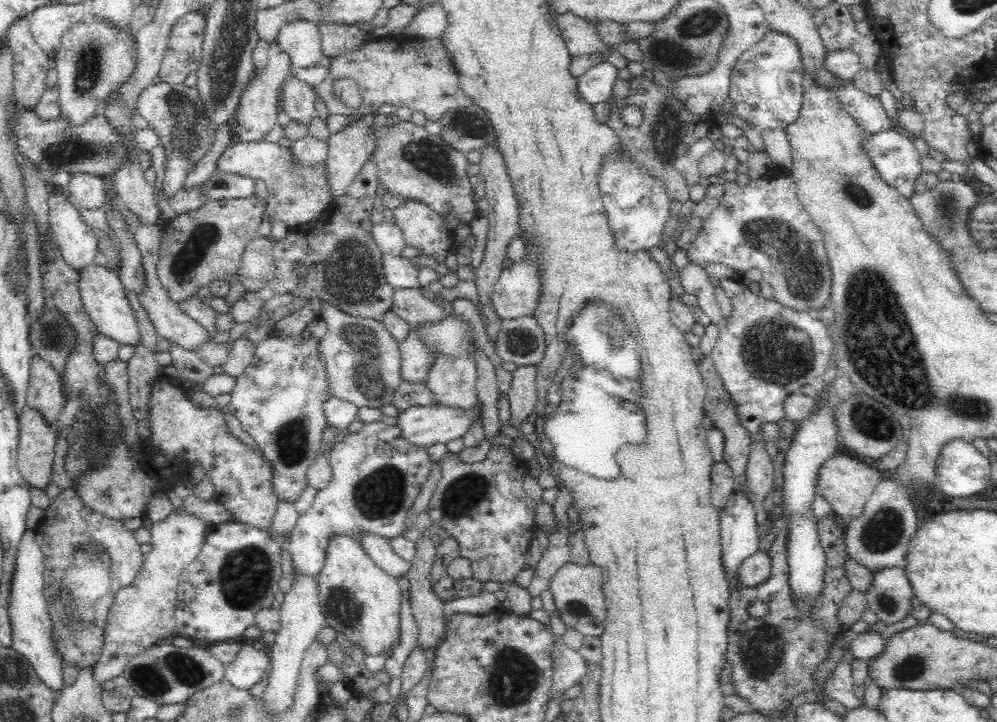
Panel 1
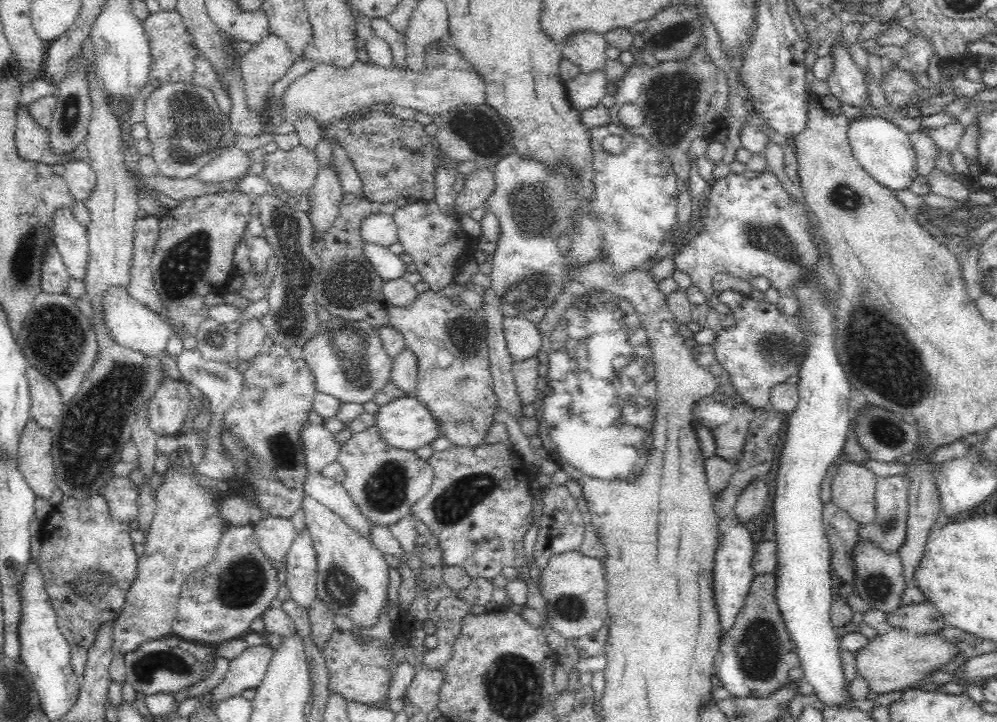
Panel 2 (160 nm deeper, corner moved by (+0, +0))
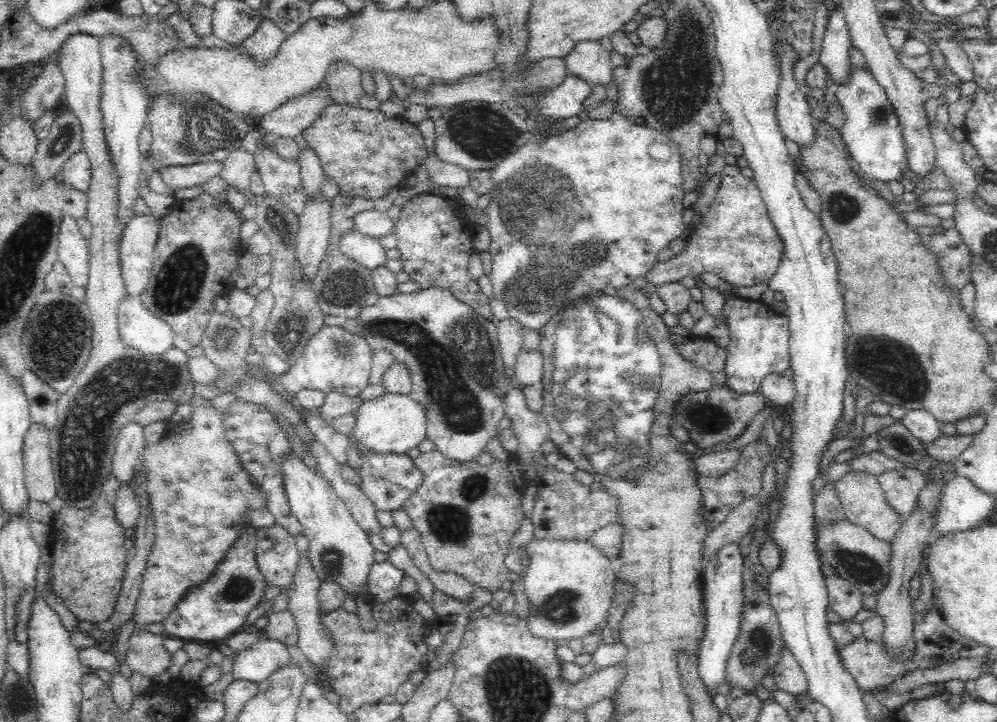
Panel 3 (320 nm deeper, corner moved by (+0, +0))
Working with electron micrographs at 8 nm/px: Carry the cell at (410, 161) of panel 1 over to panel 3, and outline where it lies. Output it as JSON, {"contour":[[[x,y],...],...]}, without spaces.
{"contour":[[[334,103],[314,118],[312,124],[302,130],[307,146],[318,155],[322,165],[323,177],[331,179],[338,185],[339,193],[358,196],[372,201],[386,195],[393,187],[403,188],[403,181],[413,175],[416,166],[424,164],[428,152],[424,146],[424,137],[416,124],[407,118],[386,116],[380,109],[369,111],[358,106],[338,105]]]}

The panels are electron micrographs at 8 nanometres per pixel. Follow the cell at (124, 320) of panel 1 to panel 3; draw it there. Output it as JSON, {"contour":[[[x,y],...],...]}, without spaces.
{"contour":[[[127,296],[118,310],[118,329],[122,340],[136,352],[161,355],[173,347],[173,331],[151,314],[138,296]]]}

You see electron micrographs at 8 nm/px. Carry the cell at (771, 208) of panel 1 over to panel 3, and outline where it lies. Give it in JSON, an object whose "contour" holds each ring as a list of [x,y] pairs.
{"contour":[[[726,165],[720,176],[716,200],[702,221],[695,221],[692,225],[690,234],[685,238],[684,250],[666,262],[657,262],[643,275],[646,283],[656,287],[710,272],[730,286],[752,286],[767,282],[774,276],[783,256],[783,241],[770,221],[755,181],[742,176],[736,165]]]}

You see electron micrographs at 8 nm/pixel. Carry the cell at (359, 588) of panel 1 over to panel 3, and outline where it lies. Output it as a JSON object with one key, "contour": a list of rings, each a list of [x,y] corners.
{"contour":[[[294,450],[283,457],[280,471],[288,507],[304,527],[303,534],[310,546],[309,560],[317,575],[321,579],[337,582],[346,593],[354,594],[358,588],[366,588],[368,570],[374,562],[372,554],[375,552],[366,531],[354,520],[328,481],[314,468],[306,467],[302,457]]]}

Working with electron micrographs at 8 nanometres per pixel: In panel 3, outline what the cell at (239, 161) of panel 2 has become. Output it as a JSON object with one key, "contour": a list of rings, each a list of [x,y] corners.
{"contour":[[[208,161],[186,166],[160,166],[155,169],[162,177],[166,186],[171,190],[191,188],[202,185],[211,180],[222,171],[222,163],[218,161]]]}

